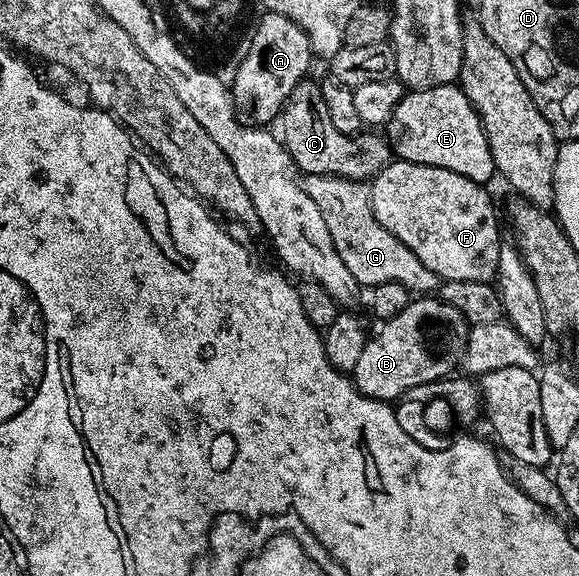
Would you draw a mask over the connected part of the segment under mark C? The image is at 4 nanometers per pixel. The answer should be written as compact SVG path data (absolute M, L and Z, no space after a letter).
M303 80L292 88L290 99L280 115L282 130L280 137L286 151L290 153L290 159L295 167L303 175L327 174L328 176L340 176L351 178L354 182L366 182L373 180L386 163L391 161L392 151L390 143L378 132L363 133L362 146L357 137L339 132L332 124L332 116L328 112L328 104L322 95L321 85L316 81Z

